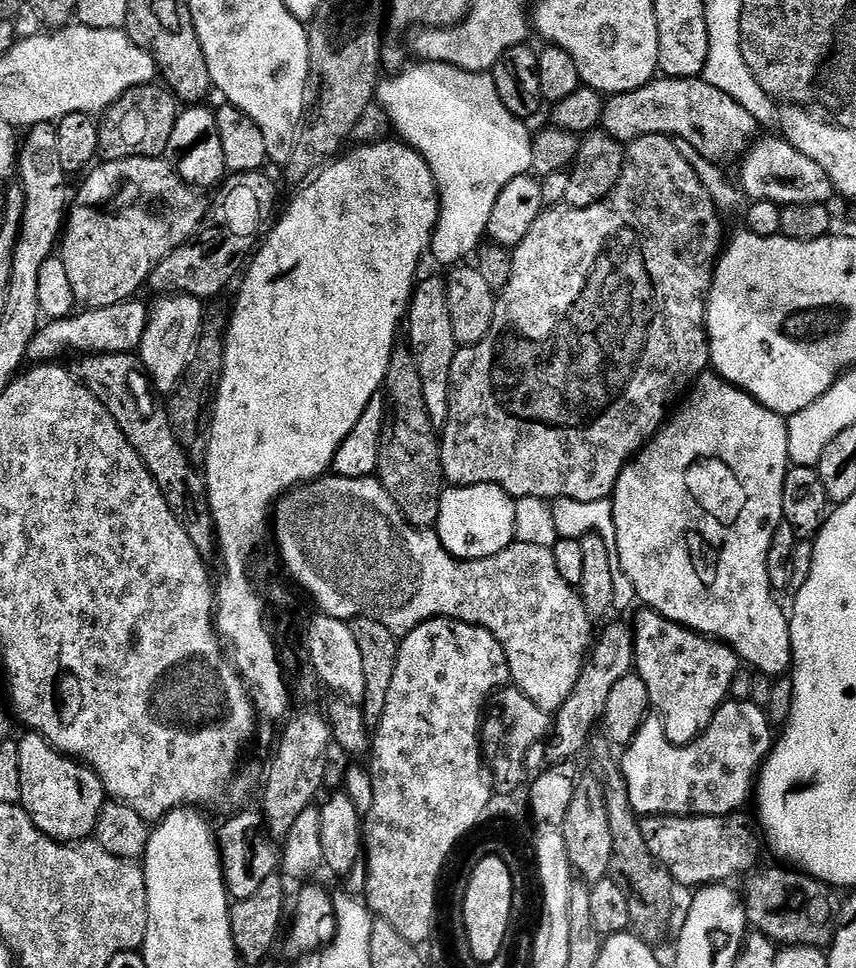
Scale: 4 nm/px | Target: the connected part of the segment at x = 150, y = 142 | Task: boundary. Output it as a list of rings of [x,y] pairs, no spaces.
[[[153,82],[131,88],[107,108],[99,121],[99,155],[105,161],[165,155],[177,115],[178,101],[167,87]]]

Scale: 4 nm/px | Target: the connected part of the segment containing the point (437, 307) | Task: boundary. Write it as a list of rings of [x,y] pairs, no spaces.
[[[428,276],[417,283],[413,294],[412,303],[408,306],[406,313],[406,332],[408,336],[412,356],[416,359],[418,374],[422,380],[422,398],[425,399],[426,414],[431,418],[432,424],[438,429],[443,429],[444,423],[448,420],[448,407],[450,406],[450,366],[456,357],[457,343],[450,326],[450,310],[448,309],[448,299],[446,298],[447,283],[436,276]]]

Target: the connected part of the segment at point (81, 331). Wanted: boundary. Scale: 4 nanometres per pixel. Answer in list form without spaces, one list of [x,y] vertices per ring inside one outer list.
[[[133,298],[123,300],[121,304],[114,306],[80,310],[61,320],[48,320],[43,326],[37,328],[34,338],[30,342],[28,360],[32,362],[56,362],[59,361],[59,356],[64,356],[67,352],[72,352],[71,354],[91,354],[93,352],[135,353],[142,342],[142,334],[146,334],[149,311],[150,308],[147,303],[144,305],[140,298]]]

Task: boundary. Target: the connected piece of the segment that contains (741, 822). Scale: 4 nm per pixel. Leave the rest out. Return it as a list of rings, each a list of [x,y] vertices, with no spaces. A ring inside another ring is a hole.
[[[741,810],[725,816],[650,816],[640,820],[640,829],[650,854],[671,874],[673,881],[677,885],[685,884],[691,890],[699,890],[705,886],[723,885],[731,876],[739,872],[751,873],[757,867],[760,848],[762,852],[762,836],[753,817],[746,813]]]

